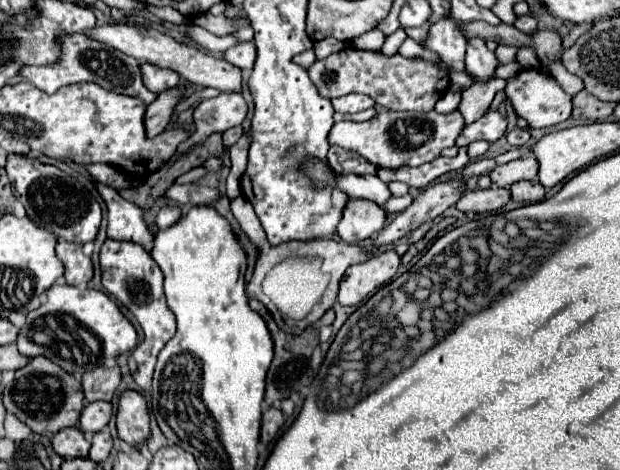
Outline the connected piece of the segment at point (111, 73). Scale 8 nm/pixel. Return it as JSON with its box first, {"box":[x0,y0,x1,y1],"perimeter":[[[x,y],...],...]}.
{"box":[21,35,155,105],"perimeter":[[[77,35],[77,37],[65,37],[65,45],[61,45],[61,61],[57,61],[57,65],[51,67],[29,67],[23,69],[21,75],[31,81],[35,87],[43,89],[45,93],[55,93],[61,87],[73,85],[73,83],[95,83],[107,91],[115,91],[121,95],[129,95],[129,97],[139,97],[141,101],[145,101],[147,105],[155,101],[155,93],[151,93],[145,85],[143,85],[143,77],[141,77],[141,63],[101,41],[95,41],[87,35]]]}

